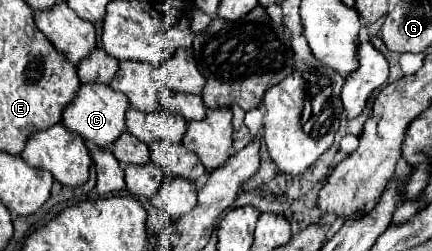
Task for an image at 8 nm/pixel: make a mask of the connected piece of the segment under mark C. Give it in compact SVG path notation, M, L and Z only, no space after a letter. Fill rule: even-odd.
M85 83L79 89L79 95L73 99L73 103L67 105L63 111L63 125L79 135L85 143L91 143L99 149L109 149L125 131L125 113L129 109L129 99L125 99L123 93L113 91L109 85L101 83Z

